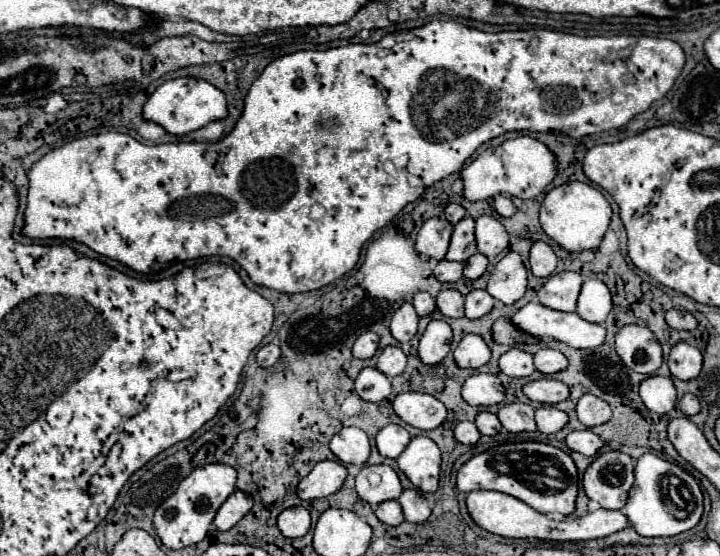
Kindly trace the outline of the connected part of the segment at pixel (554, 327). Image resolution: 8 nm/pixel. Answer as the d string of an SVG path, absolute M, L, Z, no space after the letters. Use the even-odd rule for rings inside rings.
M538 302L526 304L510 320L536 338L550 336L582 350L596 348L606 338L606 330L602 324L586 322L576 312L558 312Z

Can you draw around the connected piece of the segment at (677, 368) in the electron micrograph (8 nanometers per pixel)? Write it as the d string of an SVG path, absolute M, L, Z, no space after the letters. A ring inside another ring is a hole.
M680 342L670 350L668 368L670 368L672 376L678 378L678 380L692 380L700 374L702 354L696 346Z

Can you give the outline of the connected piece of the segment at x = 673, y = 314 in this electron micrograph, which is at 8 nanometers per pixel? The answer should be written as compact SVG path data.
M668 310L666 312L666 324L674 330L694 330L696 318L684 310Z

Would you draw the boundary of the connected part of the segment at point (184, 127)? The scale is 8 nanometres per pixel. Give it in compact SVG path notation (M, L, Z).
M174 78L156 88L156 92L144 104L144 118L164 126L170 134L182 136L192 130L204 128L208 122L224 120L228 116L226 96L222 90L202 78Z

